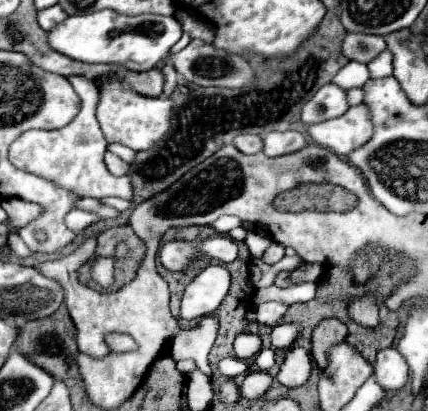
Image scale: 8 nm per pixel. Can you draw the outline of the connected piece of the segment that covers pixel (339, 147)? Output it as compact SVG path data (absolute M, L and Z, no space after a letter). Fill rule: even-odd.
M363 104L349 108L341 118L331 118L329 122L305 128L315 144L333 150L337 156L347 156L351 150L365 144L373 134L371 118Z

